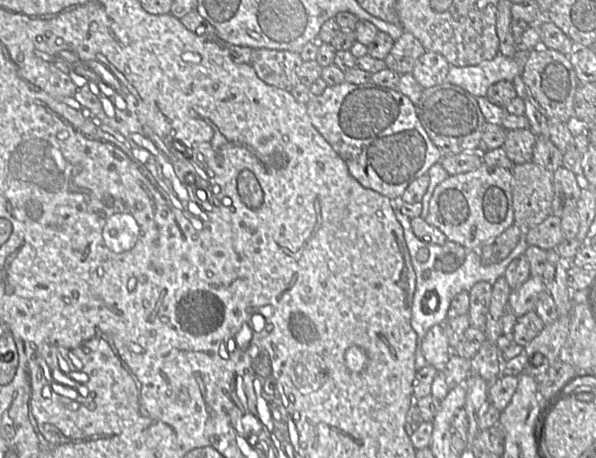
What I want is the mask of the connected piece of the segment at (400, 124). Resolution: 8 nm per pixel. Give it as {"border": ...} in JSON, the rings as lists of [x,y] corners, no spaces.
{"border":[[[344,81],[327,86],[320,95],[311,95],[306,106],[312,124],[343,159],[349,173],[363,187],[372,189],[393,202],[398,202],[409,184],[427,174],[430,167],[441,162],[444,156],[426,133],[413,102],[396,89],[373,82],[354,84]]]}

